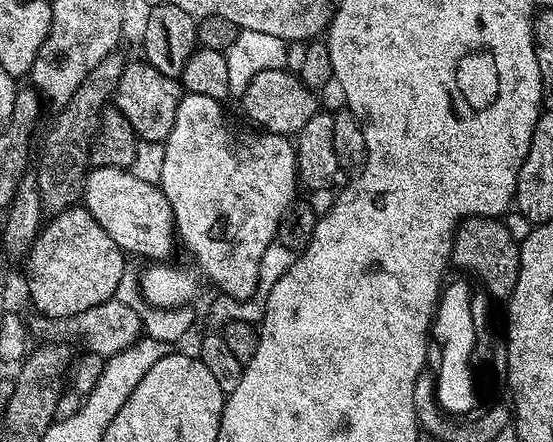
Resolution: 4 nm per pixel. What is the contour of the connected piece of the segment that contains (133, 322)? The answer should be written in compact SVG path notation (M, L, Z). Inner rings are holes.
M116 298L102 302L100 305L86 309L83 313L73 314L72 317L48 318L46 315L31 314L27 320L27 327L31 334L41 342L82 343L87 352L99 355L103 359L123 352L143 336L143 316L134 309Z

